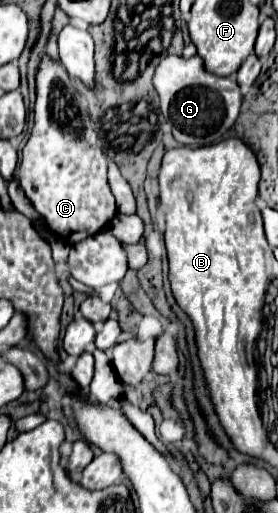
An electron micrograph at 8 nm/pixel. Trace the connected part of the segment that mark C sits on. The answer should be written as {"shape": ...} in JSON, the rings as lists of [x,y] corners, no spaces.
{"shape":[[[44,59],[36,77],[34,127],[22,149],[18,183],[46,227],[68,245],[100,233],[116,215],[114,195],[106,179],[106,155],[74,87],[74,79],[60,63]]]}

